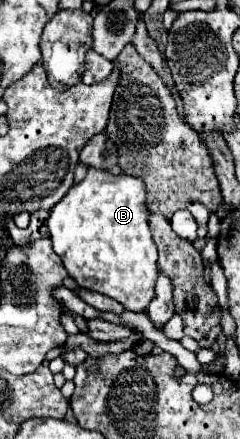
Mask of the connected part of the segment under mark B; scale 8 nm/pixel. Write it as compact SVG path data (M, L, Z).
M90 168L86 178L72 186L66 194L66 198L62 198L62 202L58 202L58 206L54 206L54 210L50 212L50 218L48 218L48 230L50 230L50 240L52 240L52 248L54 252L62 258L64 262L64 268L68 270L68 276L76 280L76 284L80 288L90 288L92 292L100 292L100 294L106 294L114 300L118 300L126 310L130 312L144 312L150 304L150 300L154 298L154 286L156 286L156 278L158 278L158 266L156 266L156 246L154 246L154 240L152 240L152 234L150 234L150 228L148 228L148 206L146 206L146 190L144 190L144 182L140 178L134 178L134 176L112 176L108 172L102 172L102 170L96 170L96 168Z

